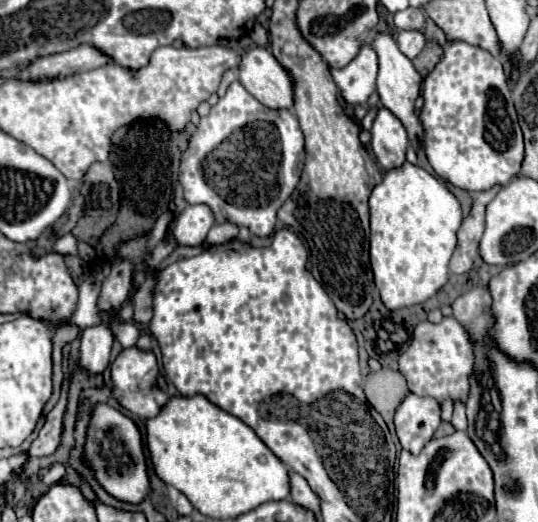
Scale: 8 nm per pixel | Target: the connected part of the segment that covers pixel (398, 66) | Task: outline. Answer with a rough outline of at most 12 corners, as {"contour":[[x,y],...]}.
{"contour":[[377,33],[377,93],[423,149],[415,113],[421,75],[397,43]]}

